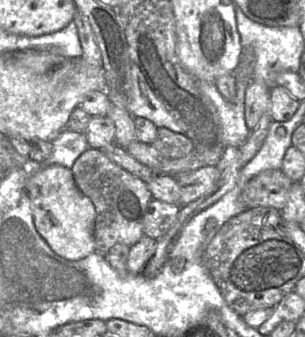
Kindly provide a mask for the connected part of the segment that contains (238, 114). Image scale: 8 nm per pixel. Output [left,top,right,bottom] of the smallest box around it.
[201,79,250,148]

